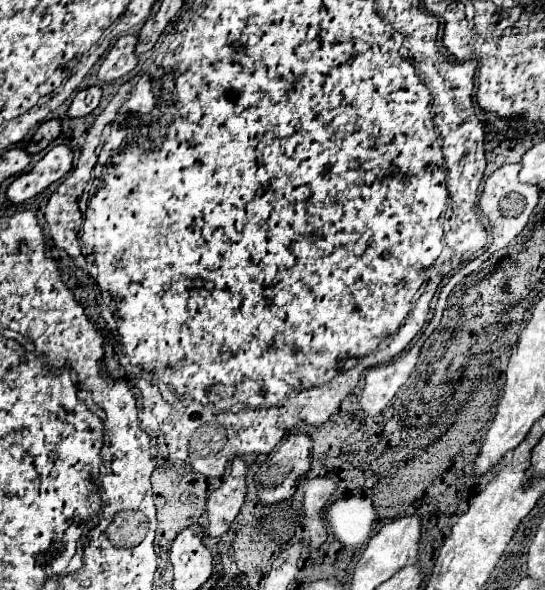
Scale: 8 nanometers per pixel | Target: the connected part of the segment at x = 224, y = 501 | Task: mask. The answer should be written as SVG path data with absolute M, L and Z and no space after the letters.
M235 457L231 473L223 479L221 487L217 487L209 495L205 503L205 513L209 517L209 525L207 525L209 537L221 537L229 529L231 521L237 517L247 491L245 473L247 473L247 467L243 459Z

